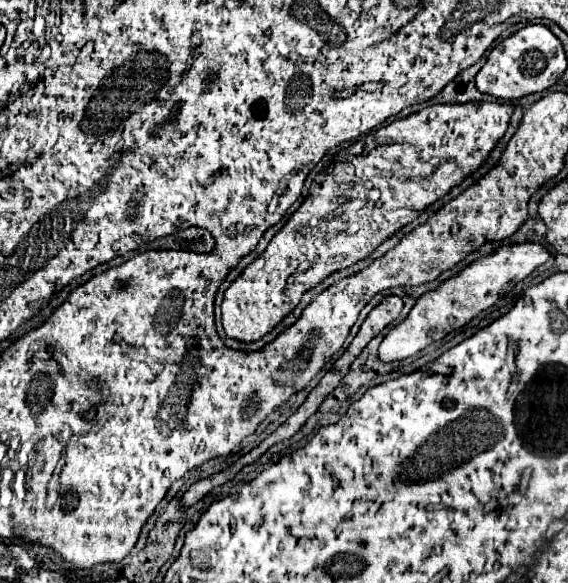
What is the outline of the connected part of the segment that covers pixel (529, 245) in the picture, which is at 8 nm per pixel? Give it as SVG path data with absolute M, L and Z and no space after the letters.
M521 242L511 246L499 246L495 252L481 256L479 260L471 262L463 270L459 270L455 276L441 282L439 288L425 292L415 306L411 308L409 316L395 326L385 340L379 346L379 358L383 362L395 362L409 358L423 350L433 340L441 340L447 336L451 326L463 326L469 320L473 320L479 312L487 310L489 306L497 304L497 300L511 292L511 288L527 278L537 266L545 264L549 260L551 252L537 242Z

